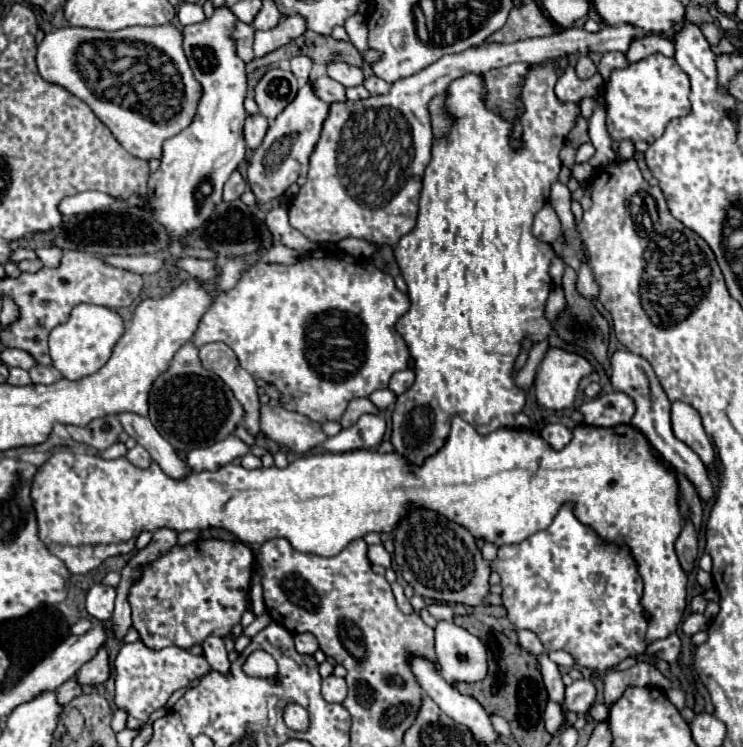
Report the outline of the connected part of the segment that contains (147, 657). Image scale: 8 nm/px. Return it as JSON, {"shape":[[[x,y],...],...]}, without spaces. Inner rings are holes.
{"shape":[[[140,640],[134,644],[124,644],[114,660],[114,704],[128,714],[126,728],[140,730],[146,726],[154,710],[166,708],[168,698],[176,690],[190,686],[196,678],[202,678],[208,672],[210,664],[204,660],[204,656],[194,656],[188,650],[176,646],[168,646],[164,650],[150,650]]]}

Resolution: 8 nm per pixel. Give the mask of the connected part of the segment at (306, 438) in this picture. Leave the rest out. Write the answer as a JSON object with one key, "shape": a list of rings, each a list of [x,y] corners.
{"shape":[[[260,404],[260,430],[274,442],[304,454],[326,440],[320,424],[286,408]]]}

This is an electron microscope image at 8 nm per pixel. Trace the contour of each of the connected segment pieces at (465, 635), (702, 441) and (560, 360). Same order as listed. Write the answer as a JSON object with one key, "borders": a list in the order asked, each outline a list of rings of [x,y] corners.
{"borders":[[[[446,620],[438,622],[434,630],[436,658],[446,682],[478,682],[486,676],[486,648],[476,636]]],[[[672,402],[672,432],[678,440],[690,446],[706,466],[714,464],[714,446],[704,432],[700,414],[692,406]]],[[[550,348],[536,372],[536,402],[546,410],[568,410],[576,400],[578,382],[590,372],[592,366],[586,358],[560,348]]]]}

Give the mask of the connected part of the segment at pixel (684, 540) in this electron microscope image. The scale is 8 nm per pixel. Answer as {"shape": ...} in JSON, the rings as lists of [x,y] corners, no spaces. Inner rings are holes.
{"shape":[[[690,520],[684,522],[682,532],[676,540],[676,554],[678,554],[682,568],[686,572],[690,572],[696,564],[696,558],[698,558],[698,532]]]}

